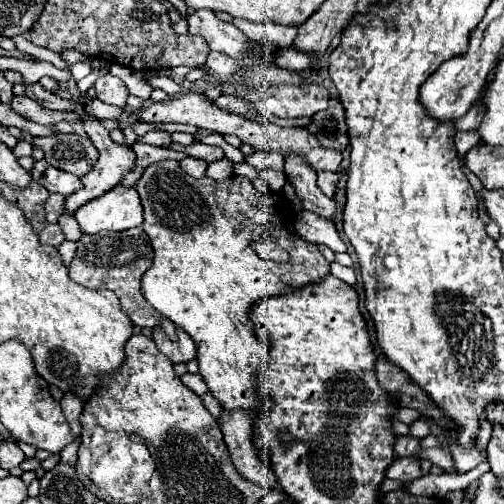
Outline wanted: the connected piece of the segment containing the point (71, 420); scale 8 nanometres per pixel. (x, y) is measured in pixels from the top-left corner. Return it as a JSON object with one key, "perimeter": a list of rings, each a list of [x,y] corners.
{"perimeter":[[[65,394],[65,398],[61,400],[61,408],[63,408],[63,414],[67,418],[67,424],[73,432],[73,436],[79,440],[79,434],[81,434],[81,412],[83,412],[83,402],[73,396],[73,394]]]}

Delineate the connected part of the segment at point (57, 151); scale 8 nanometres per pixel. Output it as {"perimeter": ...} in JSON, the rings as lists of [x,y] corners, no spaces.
{"perimeter":[[[61,134],[55,138],[35,138],[33,142],[45,150],[45,160],[51,166],[57,166],[59,170],[71,172],[75,176],[87,174],[99,158],[99,152],[91,144],[91,140],[81,138],[77,134]]]}

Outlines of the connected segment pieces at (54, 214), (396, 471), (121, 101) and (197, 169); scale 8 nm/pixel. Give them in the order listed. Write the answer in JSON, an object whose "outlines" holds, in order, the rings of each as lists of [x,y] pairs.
{"outlines":[[[[51,194],[49,198],[47,198],[47,202],[45,202],[45,212],[47,212],[47,220],[49,222],[57,222],[59,220],[59,216],[63,214],[63,202],[65,202],[65,198],[61,196],[61,194]]],[[[395,458],[395,462],[387,468],[385,476],[401,480],[401,482],[411,482],[421,476],[421,468],[415,458]]],[[[107,74],[103,78],[99,78],[95,82],[95,90],[97,90],[97,98],[101,102],[107,102],[107,104],[113,104],[113,106],[125,106],[125,100],[129,96],[129,90],[127,86],[123,84],[123,80]]],[[[187,156],[185,160],[181,160],[181,168],[191,174],[193,178],[203,178],[205,176],[205,170],[207,170],[207,162],[201,162],[199,158],[193,158],[193,156]]]]}

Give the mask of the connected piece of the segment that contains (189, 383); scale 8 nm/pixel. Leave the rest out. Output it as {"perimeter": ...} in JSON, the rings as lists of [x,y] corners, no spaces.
{"perimeter":[[[183,374],[181,376],[181,382],[189,388],[189,390],[193,390],[197,396],[201,396],[201,394],[205,394],[207,392],[207,384],[201,380],[201,376],[199,374]]]}

